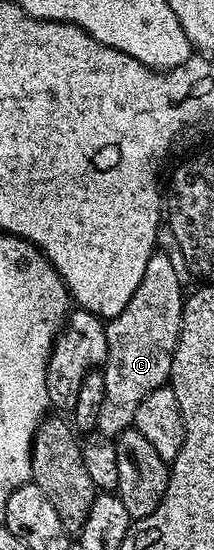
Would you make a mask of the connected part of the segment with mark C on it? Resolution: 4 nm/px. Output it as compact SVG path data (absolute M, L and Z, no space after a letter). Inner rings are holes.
M161 253L153 254L143 269L139 289L115 318L105 323L107 357L103 364L105 388L103 406L96 430L102 435L116 437L133 427L135 409L147 393L166 386L171 373L171 361L181 332L181 275L177 267Z

